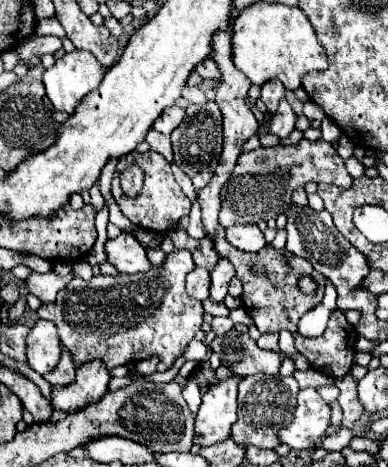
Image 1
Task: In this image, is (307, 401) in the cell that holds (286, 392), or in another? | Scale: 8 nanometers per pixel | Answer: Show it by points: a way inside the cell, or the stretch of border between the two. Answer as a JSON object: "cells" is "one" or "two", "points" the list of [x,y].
{"cells":"two","points":[[281,443],[280,438],[278,438],[278,432],[282,431],[282,428],[285,428],[294,419],[294,412],[298,405],[298,394],[301,389]]}

